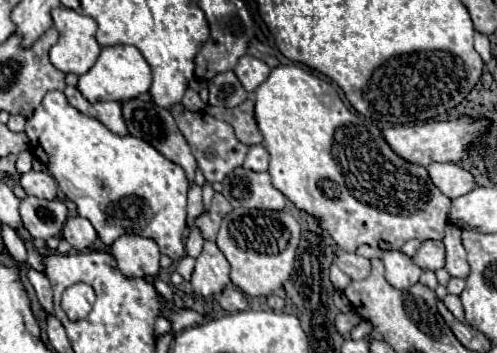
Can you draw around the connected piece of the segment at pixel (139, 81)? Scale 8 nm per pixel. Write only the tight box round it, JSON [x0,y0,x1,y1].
[77,46,151,102]

